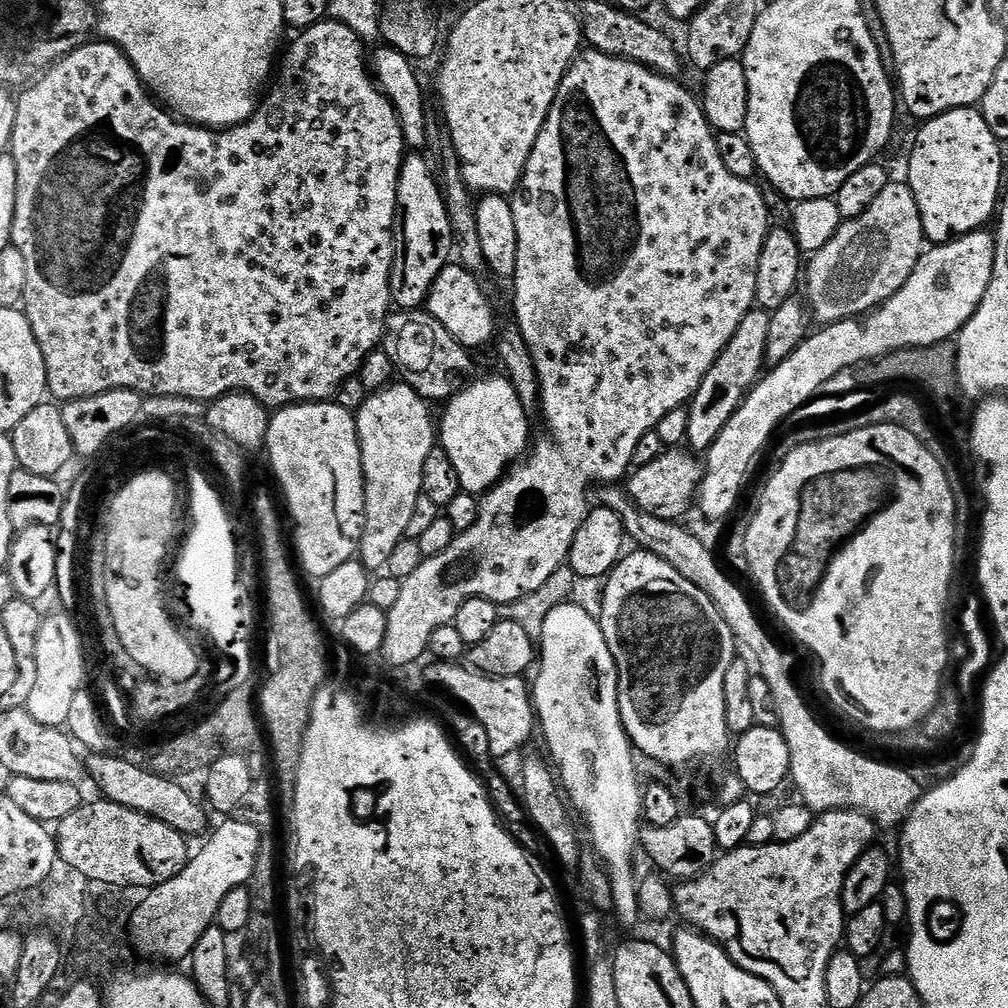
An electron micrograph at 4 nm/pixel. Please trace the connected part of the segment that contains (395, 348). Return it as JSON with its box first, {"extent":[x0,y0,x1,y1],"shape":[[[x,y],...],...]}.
{"extent":[382,310,473,402],"shape":[[[396,310],[384,327],[382,349],[398,369],[403,383],[410,385],[423,400],[447,402],[473,379],[473,353],[463,348],[427,310]]]}

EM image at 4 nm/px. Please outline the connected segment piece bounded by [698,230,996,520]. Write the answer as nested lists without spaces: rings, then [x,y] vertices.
[[[988,230],[929,247],[918,266],[914,266],[914,274],[906,278],[906,286],[880,307],[867,316],[817,327],[805,336],[785,360],[761,375],[730,422],[726,422],[722,434],[708,447],[708,464],[698,489],[698,512],[700,508],[706,519],[720,520],[735,510],[756,455],[787,416],[794,415],[811,396],[820,396],[822,382],[842,370],[859,368],[903,348],[929,348],[931,344],[951,341],[970,322],[982,298],[986,298],[986,286],[990,286],[994,274],[995,253],[996,237]]]

